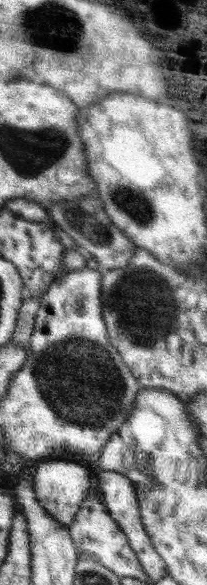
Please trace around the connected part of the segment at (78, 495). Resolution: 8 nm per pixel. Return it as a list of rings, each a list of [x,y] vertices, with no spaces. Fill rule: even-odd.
[[[71,460],[41,461],[32,470],[38,505],[46,509],[58,523],[62,523],[69,529],[81,503],[87,498],[89,489],[93,487],[89,470],[84,464]]]

